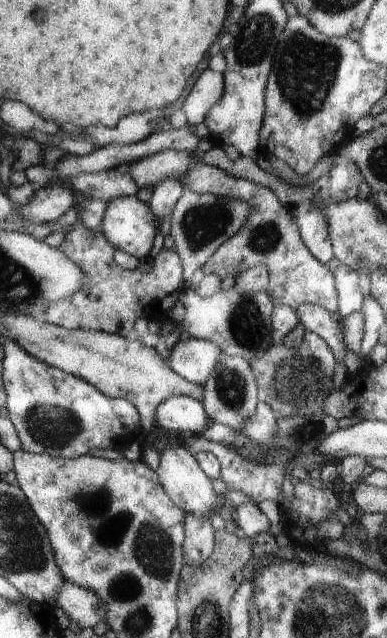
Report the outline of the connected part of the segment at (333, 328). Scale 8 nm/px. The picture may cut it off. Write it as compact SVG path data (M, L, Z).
M310 303L299 304L294 310L305 330L322 338L332 351L336 362L342 364L341 358L346 350L337 314Z

